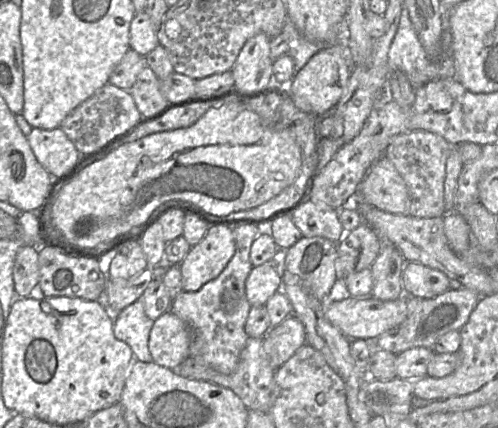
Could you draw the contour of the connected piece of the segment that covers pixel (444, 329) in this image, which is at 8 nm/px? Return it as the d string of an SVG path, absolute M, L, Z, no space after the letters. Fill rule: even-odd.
M453 285L451 289L434 298L406 296L407 314L405 320L398 326L384 332L374 341L374 348L398 355L411 348L434 346L436 341L450 331L459 331L469 320L469 317L481 296L467 288Z

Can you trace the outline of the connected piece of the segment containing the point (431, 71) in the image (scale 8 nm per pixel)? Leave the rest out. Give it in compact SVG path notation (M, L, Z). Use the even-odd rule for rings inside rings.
M405 5L388 52L390 71L402 71L414 89L439 79L439 64L429 60Z

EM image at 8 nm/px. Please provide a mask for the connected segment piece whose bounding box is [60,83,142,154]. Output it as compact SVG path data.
M105 84L92 96L74 108L61 122L60 128L73 142L79 153L90 152L121 133L142 116L129 90Z

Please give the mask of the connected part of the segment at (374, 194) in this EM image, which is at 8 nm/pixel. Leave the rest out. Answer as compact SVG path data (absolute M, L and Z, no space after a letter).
M385 157L369 167L360 183L358 197L381 211L408 216L410 198L407 186L392 162Z

